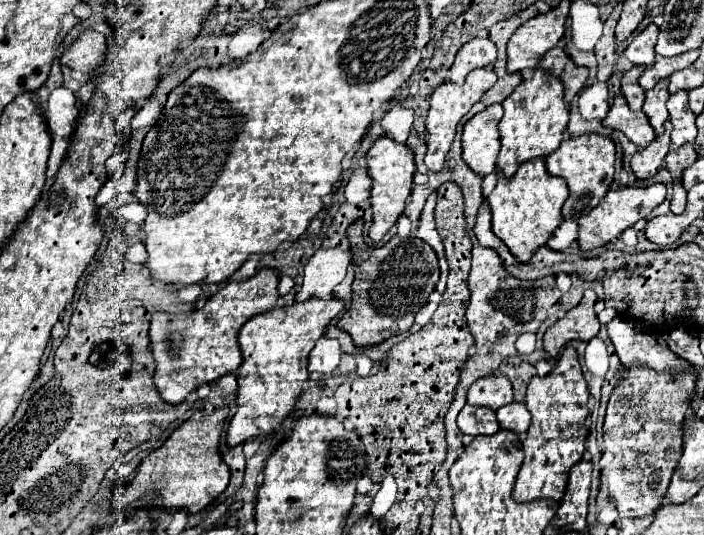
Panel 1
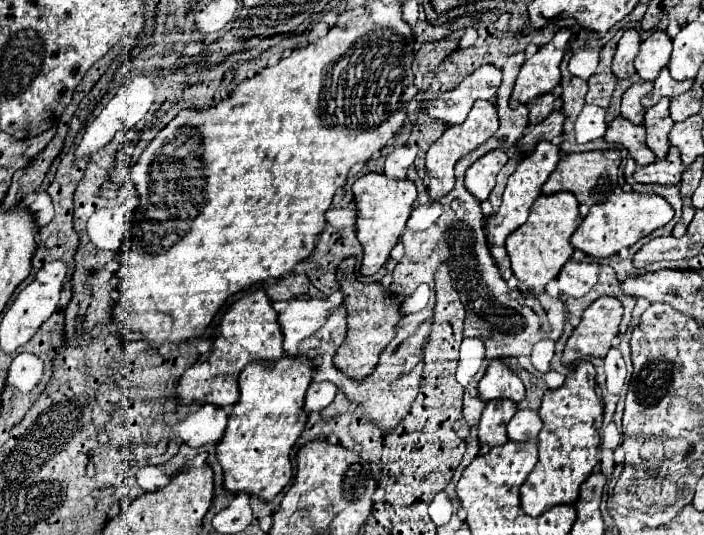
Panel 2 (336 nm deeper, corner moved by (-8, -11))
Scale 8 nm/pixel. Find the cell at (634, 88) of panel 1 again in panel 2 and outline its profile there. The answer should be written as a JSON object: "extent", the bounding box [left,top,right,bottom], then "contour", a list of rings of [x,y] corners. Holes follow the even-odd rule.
{"extent":[621,82,653,124],"contour":[[[637,82],[629,90],[625,90],[623,102],[621,102],[621,116],[627,118],[627,120],[631,120],[633,124],[643,124],[645,110],[641,106],[641,98],[645,94],[649,94],[651,88],[653,88],[651,82]]]}

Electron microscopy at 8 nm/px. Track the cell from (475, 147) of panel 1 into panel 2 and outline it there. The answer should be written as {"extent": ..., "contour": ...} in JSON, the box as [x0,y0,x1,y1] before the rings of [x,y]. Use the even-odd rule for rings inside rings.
{"extent":[465,150,507,200],"contour":[[[493,150],[489,154],[485,154],[483,158],[479,158],[465,174],[465,188],[479,200],[487,200],[493,186],[495,186],[495,178],[499,174],[499,170],[505,166],[507,162],[507,154],[503,150]]]}

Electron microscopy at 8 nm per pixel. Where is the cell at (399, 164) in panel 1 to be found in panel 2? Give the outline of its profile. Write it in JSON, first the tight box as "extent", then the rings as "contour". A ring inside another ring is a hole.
{"extent":[353,174,417,276],"contour":[[[365,174],[353,184],[353,196],[357,204],[357,224],[355,232],[363,246],[363,262],[361,274],[373,276],[389,258],[391,248],[399,242],[405,222],[413,210],[413,202],[417,198],[415,184],[411,180],[389,180],[385,174]]]}

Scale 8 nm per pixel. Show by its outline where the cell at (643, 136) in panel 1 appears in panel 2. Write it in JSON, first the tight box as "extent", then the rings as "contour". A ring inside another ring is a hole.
{"extent":[603,116,657,166],"contour":[[[617,116],[613,122],[607,124],[607,132],[605,132],[603,138],[607,142],[625,146],[629,156],[639,166],[647,166],[647,164],[657,160],[655,154],[645,144],[645,126],[635,126],[635,124],[631,124],[629,120],[625,120],[621,116]]]}

